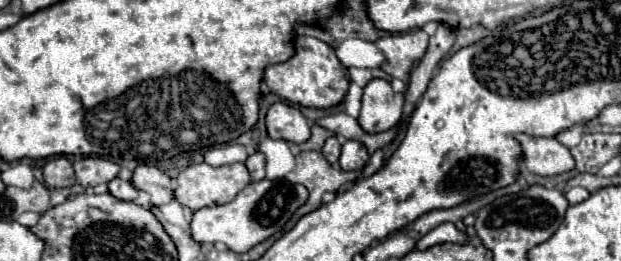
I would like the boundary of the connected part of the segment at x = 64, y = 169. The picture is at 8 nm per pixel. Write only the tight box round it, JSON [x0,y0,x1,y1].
[43,156,75,188]

